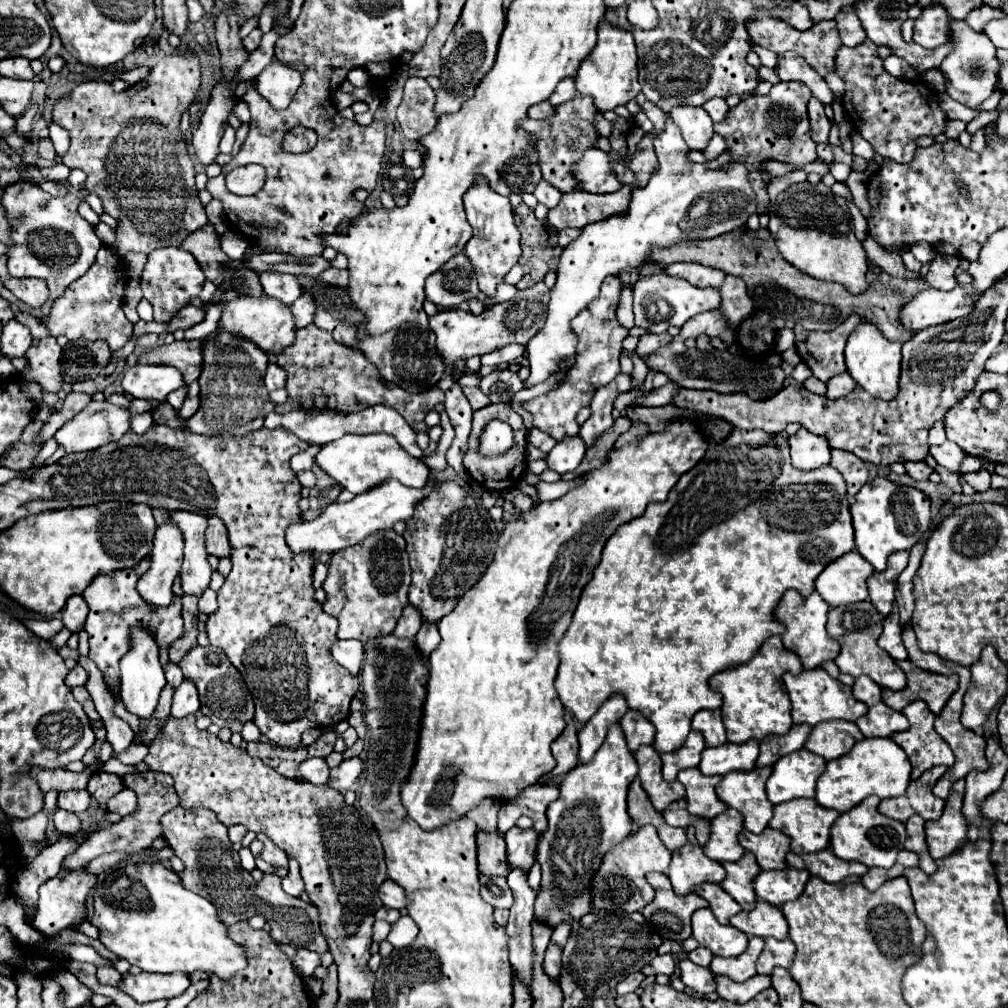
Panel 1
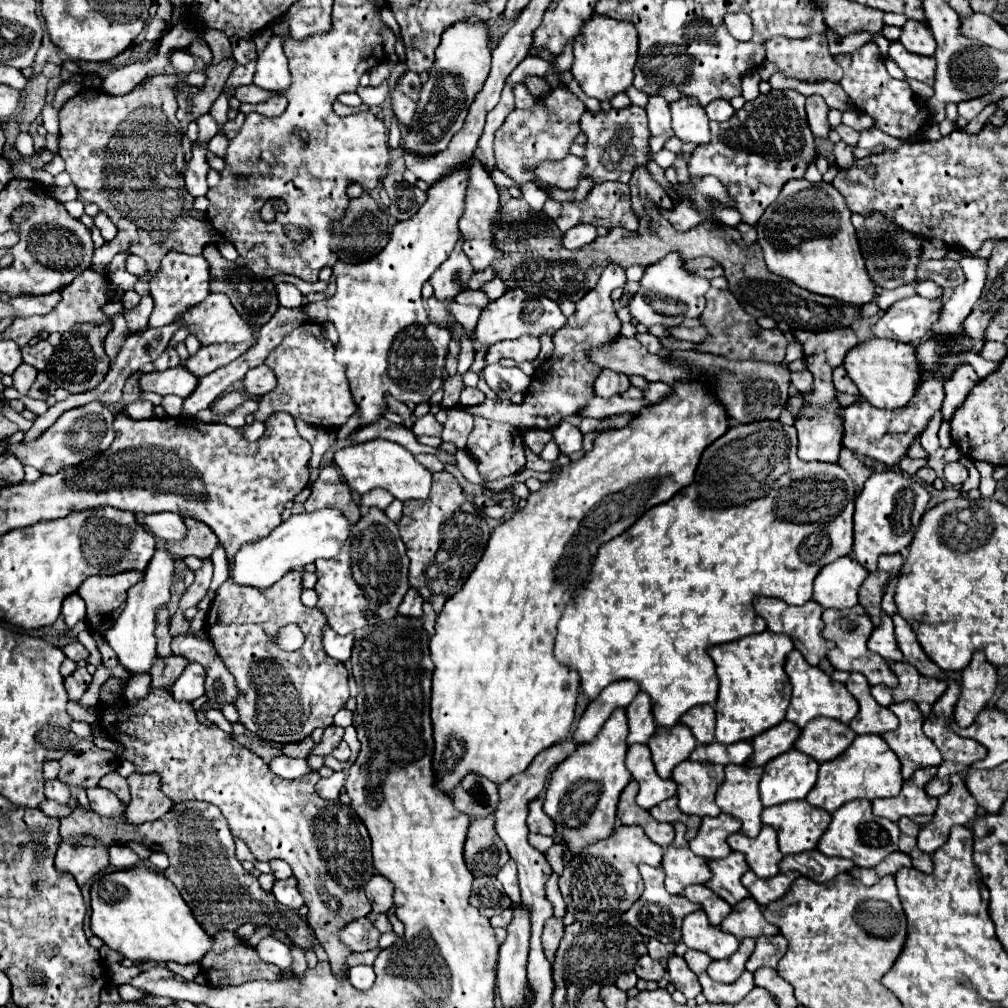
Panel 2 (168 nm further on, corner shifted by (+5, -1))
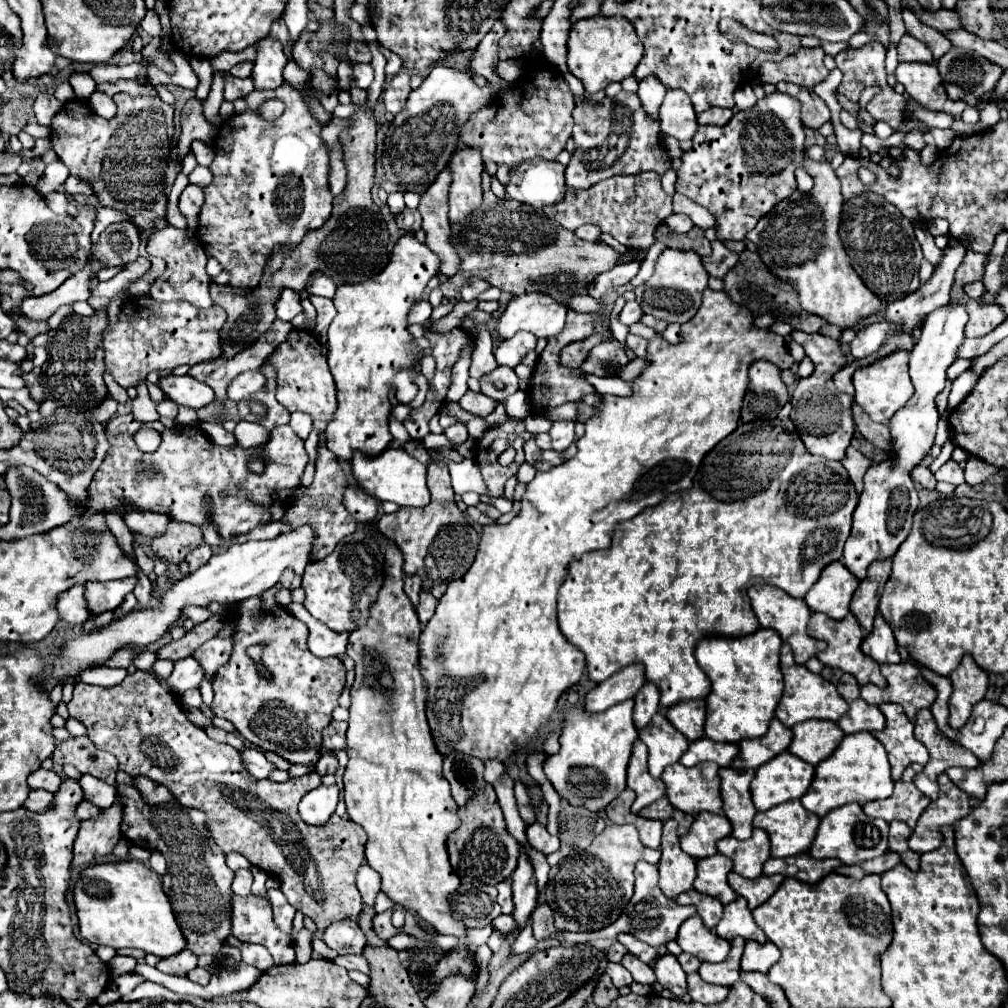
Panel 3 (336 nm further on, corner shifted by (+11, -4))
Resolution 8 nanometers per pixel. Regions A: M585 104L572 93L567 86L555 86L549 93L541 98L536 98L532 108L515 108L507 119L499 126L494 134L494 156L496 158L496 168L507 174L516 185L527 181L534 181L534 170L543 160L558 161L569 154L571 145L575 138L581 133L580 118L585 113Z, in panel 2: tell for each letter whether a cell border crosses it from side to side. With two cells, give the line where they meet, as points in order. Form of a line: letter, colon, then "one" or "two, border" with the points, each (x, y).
A: one

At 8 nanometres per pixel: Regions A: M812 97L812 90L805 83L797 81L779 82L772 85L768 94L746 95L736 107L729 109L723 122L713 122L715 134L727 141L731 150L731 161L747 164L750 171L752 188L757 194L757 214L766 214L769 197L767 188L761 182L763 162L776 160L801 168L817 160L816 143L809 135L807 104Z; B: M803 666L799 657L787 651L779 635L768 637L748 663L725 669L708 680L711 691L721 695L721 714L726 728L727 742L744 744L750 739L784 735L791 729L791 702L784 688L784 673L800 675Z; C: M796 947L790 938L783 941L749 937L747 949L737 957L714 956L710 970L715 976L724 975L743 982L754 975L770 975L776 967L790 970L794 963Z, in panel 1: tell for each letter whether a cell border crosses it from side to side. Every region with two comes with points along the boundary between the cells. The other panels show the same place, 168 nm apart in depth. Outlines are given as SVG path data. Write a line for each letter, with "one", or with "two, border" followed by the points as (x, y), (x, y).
A: one
B: one
C: two, border (765, 940), (755, 964), (757, 973)

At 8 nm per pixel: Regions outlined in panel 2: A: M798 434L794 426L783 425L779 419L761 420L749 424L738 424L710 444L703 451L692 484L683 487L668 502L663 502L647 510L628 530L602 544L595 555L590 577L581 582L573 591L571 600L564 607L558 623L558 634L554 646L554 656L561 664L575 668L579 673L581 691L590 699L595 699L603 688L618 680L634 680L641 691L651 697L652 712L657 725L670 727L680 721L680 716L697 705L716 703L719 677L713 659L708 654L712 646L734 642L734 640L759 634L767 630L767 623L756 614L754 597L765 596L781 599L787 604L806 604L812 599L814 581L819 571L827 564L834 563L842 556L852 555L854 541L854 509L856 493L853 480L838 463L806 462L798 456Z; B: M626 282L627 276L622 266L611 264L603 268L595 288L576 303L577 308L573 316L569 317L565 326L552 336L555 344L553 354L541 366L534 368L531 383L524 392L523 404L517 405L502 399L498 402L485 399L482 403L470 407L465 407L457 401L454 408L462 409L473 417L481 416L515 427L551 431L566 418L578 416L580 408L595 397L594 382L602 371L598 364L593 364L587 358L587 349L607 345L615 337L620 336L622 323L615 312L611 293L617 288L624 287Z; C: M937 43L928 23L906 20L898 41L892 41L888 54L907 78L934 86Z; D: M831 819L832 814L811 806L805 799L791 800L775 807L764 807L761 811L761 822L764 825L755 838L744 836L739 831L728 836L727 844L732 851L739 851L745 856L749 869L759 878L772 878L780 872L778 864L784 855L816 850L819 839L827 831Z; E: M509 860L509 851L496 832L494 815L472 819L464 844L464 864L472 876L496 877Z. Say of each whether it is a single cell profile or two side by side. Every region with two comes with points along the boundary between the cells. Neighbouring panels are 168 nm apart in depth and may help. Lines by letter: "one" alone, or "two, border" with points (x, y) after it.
A: one
B: one
C: two, border (897, 41), (913, 53), (933, 57)
D: two, border (764, 825), (769, 825), (776, 832), (777, 847), (783, 855)
E: one

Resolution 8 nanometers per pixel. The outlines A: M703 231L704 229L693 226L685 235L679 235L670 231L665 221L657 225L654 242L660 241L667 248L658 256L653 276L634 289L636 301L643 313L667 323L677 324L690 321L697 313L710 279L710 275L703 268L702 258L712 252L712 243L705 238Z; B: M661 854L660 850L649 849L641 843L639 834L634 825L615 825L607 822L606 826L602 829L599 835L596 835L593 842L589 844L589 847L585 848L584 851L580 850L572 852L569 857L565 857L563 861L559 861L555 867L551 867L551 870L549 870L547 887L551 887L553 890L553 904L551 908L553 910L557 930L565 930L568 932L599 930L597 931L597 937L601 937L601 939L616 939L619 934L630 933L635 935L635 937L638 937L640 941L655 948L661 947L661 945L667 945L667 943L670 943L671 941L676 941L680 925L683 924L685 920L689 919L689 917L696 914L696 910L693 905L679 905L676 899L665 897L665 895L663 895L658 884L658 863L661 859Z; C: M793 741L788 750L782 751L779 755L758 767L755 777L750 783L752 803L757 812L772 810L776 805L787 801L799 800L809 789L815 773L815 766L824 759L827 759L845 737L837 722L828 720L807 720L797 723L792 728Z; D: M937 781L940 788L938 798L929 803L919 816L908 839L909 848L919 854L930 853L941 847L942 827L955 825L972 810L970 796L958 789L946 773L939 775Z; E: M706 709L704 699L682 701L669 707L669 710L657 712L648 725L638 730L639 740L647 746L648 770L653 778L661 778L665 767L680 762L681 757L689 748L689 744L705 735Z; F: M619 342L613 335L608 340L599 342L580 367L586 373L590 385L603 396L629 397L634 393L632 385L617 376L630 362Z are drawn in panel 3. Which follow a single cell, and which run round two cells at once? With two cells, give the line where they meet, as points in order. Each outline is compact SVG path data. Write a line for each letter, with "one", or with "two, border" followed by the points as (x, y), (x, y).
A: two, border (667, 248), (692, 250), (702, 257)
B: two, border (657, 866), (644, 859), (634, 866), (635, 878), (630, 899), (618, 917), (597, 929)
C: two, border (787, 750), (801, 759), (814, 766)
D: one
E: two, border (665, 711), (666, 718), (690, 742)
F: two, border (586, 374), (602, 376), (617, 377)

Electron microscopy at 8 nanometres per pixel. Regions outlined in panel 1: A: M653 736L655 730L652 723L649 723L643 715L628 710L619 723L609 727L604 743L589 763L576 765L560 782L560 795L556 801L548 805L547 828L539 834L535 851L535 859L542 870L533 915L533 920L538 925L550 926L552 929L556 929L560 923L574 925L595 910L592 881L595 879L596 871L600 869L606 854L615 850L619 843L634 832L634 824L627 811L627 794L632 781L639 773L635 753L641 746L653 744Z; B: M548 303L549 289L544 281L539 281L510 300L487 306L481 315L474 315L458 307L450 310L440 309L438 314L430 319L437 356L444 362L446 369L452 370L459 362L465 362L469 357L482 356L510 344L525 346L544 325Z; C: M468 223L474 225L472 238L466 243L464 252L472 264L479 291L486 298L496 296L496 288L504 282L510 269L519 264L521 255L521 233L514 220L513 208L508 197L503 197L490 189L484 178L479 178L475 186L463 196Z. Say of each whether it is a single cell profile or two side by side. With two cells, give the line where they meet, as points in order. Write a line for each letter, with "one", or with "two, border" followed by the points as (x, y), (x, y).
A: two, border (618, 723), (623, 732), (627, 748), (634, 754)
B: one
C: one

